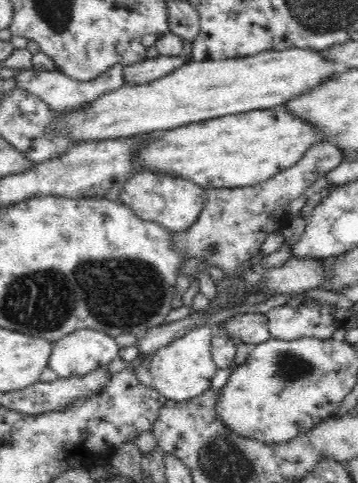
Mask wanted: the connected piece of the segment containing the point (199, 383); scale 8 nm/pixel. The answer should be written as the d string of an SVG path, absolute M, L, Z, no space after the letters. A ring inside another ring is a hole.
M201 325L157 350L151 357L149 368L153 377L152 386L157 389L157 392L169 400L181 402L201 396L207 391L215 372L219 369L211 355L211 343L214 335L215 331L211 331L211 326Z

